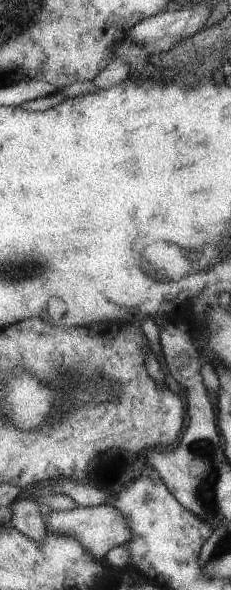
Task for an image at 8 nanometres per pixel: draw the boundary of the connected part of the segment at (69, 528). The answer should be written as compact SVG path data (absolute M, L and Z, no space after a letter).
M111 503L92 507L79 506L72 511L48 510L45 512L45 520L49 533L78 538L84 544L86 552L90 552L94 557L100 559L105 558L111 548L126 545L134 537L128 518Z

